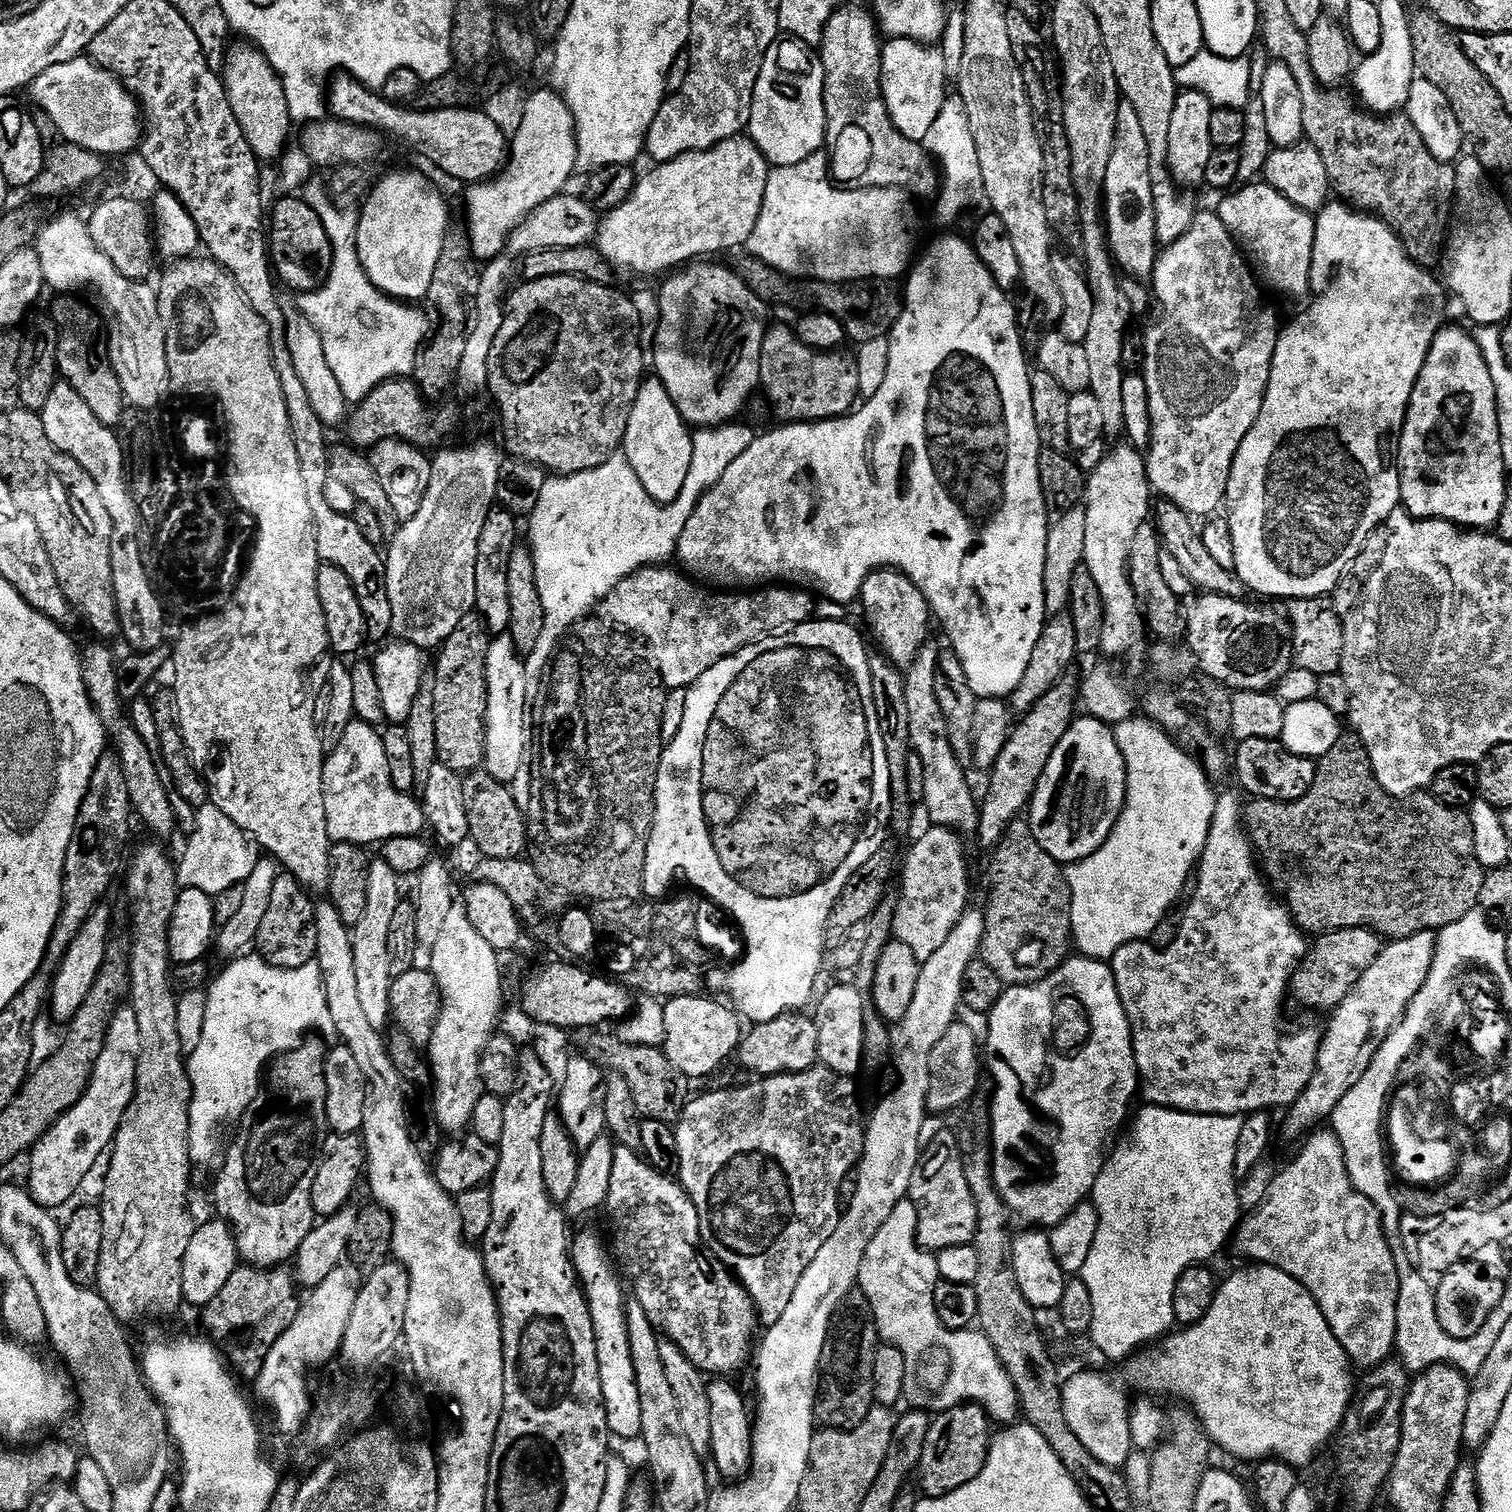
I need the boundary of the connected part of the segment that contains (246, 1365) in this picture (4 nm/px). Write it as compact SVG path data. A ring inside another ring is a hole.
M250 1266L237 1269L230 1274L226 1286L218 1290L218 1295L202 1308L207 1335L213 1341L228 1340L227 1363L248 1382L255 1381L266 1362L267 1352L286 1333L300 1310L293 1273L284 1271L288 1270L255 1270Z

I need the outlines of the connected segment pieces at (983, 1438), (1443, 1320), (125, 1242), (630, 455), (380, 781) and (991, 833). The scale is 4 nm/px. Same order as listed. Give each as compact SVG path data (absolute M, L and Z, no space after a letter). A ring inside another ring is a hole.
M961 1404L959 1408L939 1413L935 1419L928 1429L918 1469L919 1491L924 1491L923 1495L928 1498L949 1496L954 1490L970 1483L986 1462L990 1443L990 1421L987 1412L979 1404Z
M1495 1245L1483 1247L1480 1254L1483 1255L1484 1258L1491 1258L1488 1262L1480 1260L1482 1258L1469 1258L1458 1262L1454 1264L1447 1273L1442 1275L1436 1284L1434 1291L1436 1297L1437 1320L1442 1331L1448 1337L1453 1338L1454 1341L1466 1340L1474 1336L1480 1329L1480 1326L1484 1324L1486 1318L1488 1318L1488 1314L1501 1302L1506 1285L1506 1278L1504 1278L1503 1272L1506 1266L1502 1257L1495 1256L1496 1251L1498 1250Z
M144 844L132 856L132 861L128 864L128 877L124 880L124 896L128 899L128 920L132 923L132 953L128 956L128 968L126 975L128 978L128 996L130 1006L138 1018L138 1038L140 1039L140 1057L138 1058L138 1074L136 1075L136 1089L122 1118L120 1128L116 1131L116 1138L112 1142L110 1157L112 1161L108 1164L108 1177L104 1180L104 1201L98 1204L100 1214L100 1225L102 1226L102 1250L100 1251L100 1261L96 1271L95 1287L100 1293L100 1297L111 1308L113 1316L121 1322L127 1320L140 1320L143 1316L172 1316L179 1310L180 1304L185 1303L184 1291L182 1290L182 1262L186 1258L186 1246L192 1240L194 1231L193 1225L188 1225L188 1168L190 1169L190 1159L188 1150L188 1103L191 1098L191 1086L188 1082L186 1064L180 1053L178 1036L178 1010L177 993L172 989L170 977L170 959L167 950L167 930L170 926L171 915L174 914L175 904L178 893L178 868L155 848L152 844Z
M655 387L649 392L637 391L628 409L622 433L622 456L633 470L643 495L661 506L673 503L683 490L684 480L690 474L692 448L660 417L660 412L669 411L670 401L663 387Z
M373 731L348 732L336 744L336 749L327 753L324 762L324 820L328 824L328 839L340 844L377 844L401 839L404 836L419 837L425 831L424 809L412 802L412 796L392 789L386 763L386 744L374 736Z
M1062 687L1052 688L1033 706L1031 712L1025 713L1022 722L1017 723L1020 725L1017 728L1015 725L1009 733L1002 751L989 771L990 780L982 800L976 832L979 844L988 848L987 850L995 849L1003 841L1001 838L1006 826L1023 807L1025 809L1031 803L1033 790L1044 773L1050 754L1073 723L1072 696Z

